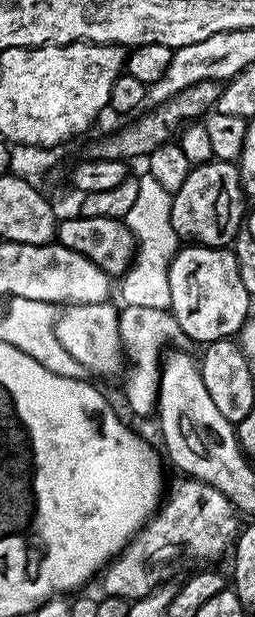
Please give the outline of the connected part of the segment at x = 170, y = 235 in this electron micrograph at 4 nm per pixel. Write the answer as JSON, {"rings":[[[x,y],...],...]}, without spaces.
{"rings":[[[150,173],[138,178],[138,195],[133,209],[124,219],[136,239],[136,256],[131,267],[124,273],[122,299],[124,304],[170,310],[172,306],[169,284],[170,262],[180,249],[180,239],[173,228],[172,195]]]}

